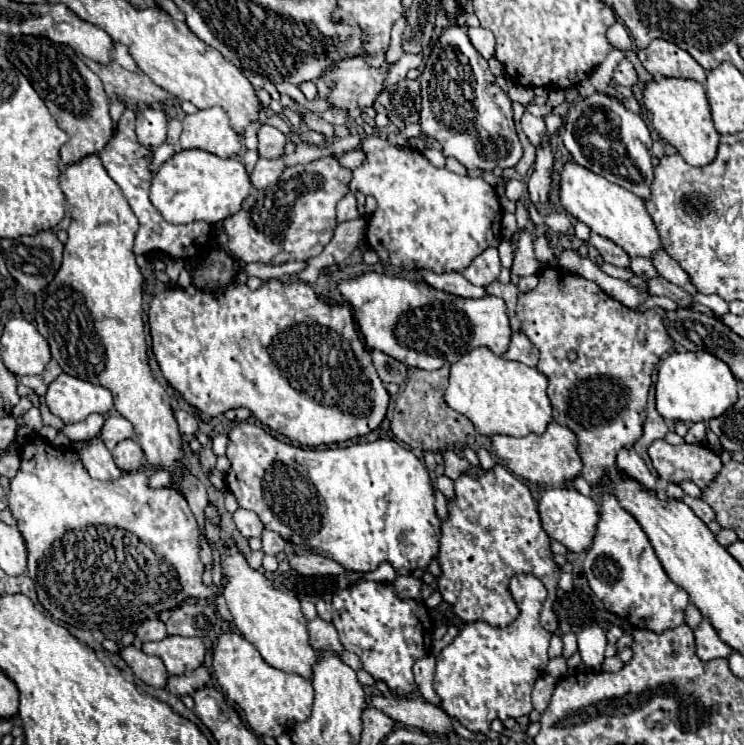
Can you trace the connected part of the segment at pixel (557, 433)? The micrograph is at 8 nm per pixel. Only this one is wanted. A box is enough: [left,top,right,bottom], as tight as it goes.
[490,422,582,486]

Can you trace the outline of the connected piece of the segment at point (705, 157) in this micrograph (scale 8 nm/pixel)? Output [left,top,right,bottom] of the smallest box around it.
[644,78,720,166]

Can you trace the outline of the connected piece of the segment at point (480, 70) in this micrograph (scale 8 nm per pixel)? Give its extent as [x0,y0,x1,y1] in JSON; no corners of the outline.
[420,26,522,170]

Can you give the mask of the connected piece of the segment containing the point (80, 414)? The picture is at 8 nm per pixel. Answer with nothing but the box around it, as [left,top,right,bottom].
[46,374,114,424]

